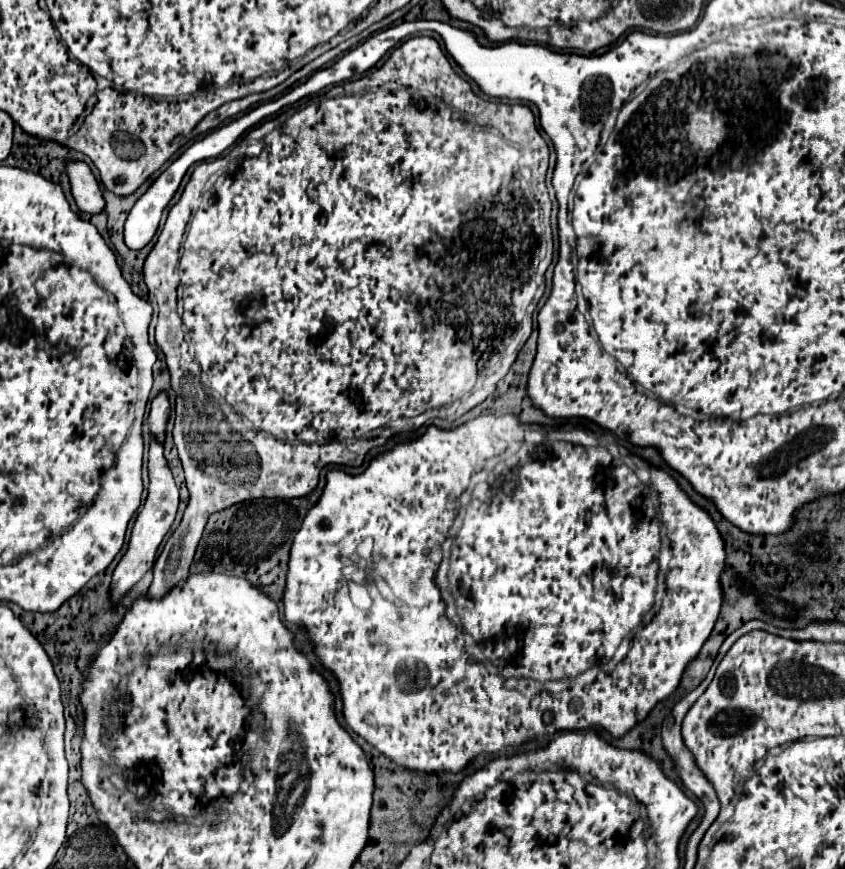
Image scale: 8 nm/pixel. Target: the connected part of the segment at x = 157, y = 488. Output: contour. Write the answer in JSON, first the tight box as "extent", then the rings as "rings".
{"extent":[112,440,178,602],"rings":[[[158,440],[150,442],[150,458],[148,458],[148,472],[150,472],[150,484],[148,484],[148,496],[146,502],[142,506],[142,510],[136,516],[134,528],[132,528],[132,536],[130,536],[130,544],[126,554],[122,556],[122,560],[118,562],[114,576],[112,576],[112,602],[120,602],[120,596],[130,590],[142,576],[144,572],[148,572],[154,566],[156,560],[156,550],[160,546],[160,542],[164,540],[166,532],[170,530],[174,518],[176,518],[176,510],[178,510],[178,486],[172,478],[168,460],[164,458],[164,446]]]}

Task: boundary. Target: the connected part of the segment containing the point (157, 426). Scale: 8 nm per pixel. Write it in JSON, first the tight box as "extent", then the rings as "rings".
{"extent":[150,392,170,442],"rings":[[[160,392],[154,400],[152,400],[152,408],[150,408],[150,432],[152,436],[160,436],[160,442],[164,442],[164,432],[166,432],[166,422],[170,416],[170,400],[166,392]]]}

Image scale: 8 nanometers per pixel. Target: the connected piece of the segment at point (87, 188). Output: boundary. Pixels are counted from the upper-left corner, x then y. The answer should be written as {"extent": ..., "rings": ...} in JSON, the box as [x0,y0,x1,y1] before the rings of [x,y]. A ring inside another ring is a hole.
{"extent":[68,162,106,216],"rings":[[[72,162],[68,164],[68,176],[70,176],[72,196],[76,200],[76,206],[90,216],[102,214],[106,202],[90,168],[84,162]]]}

